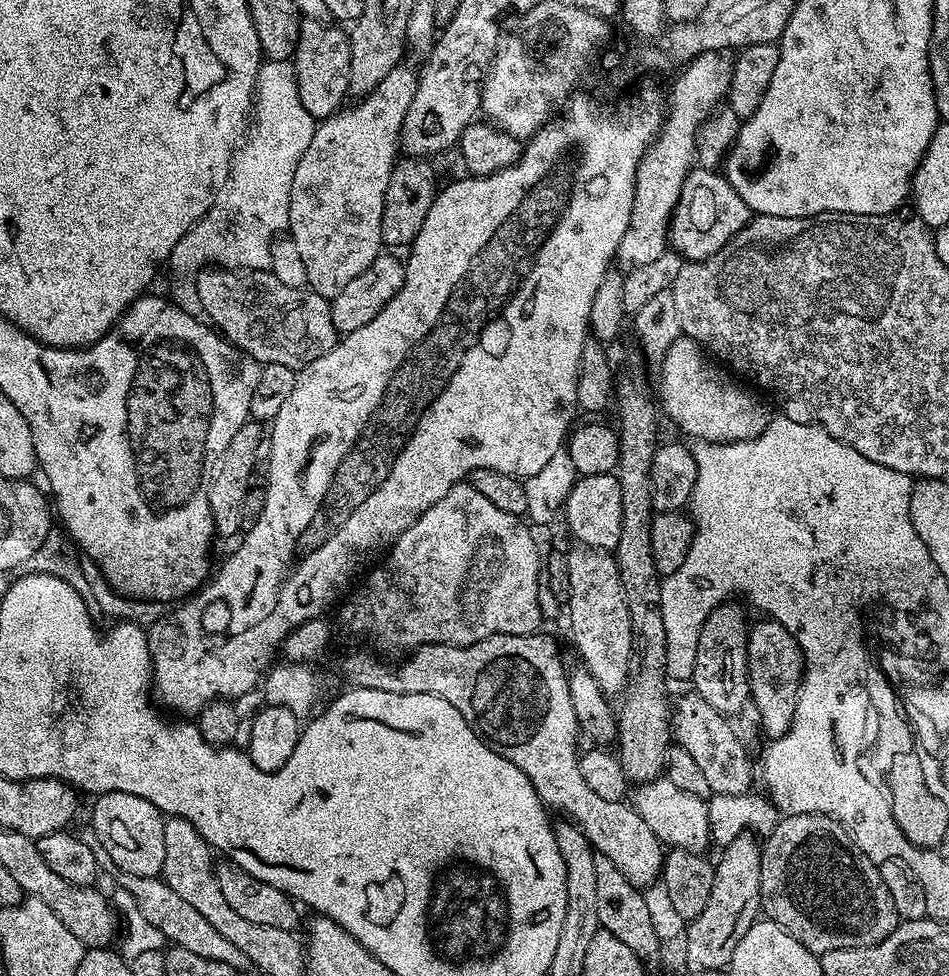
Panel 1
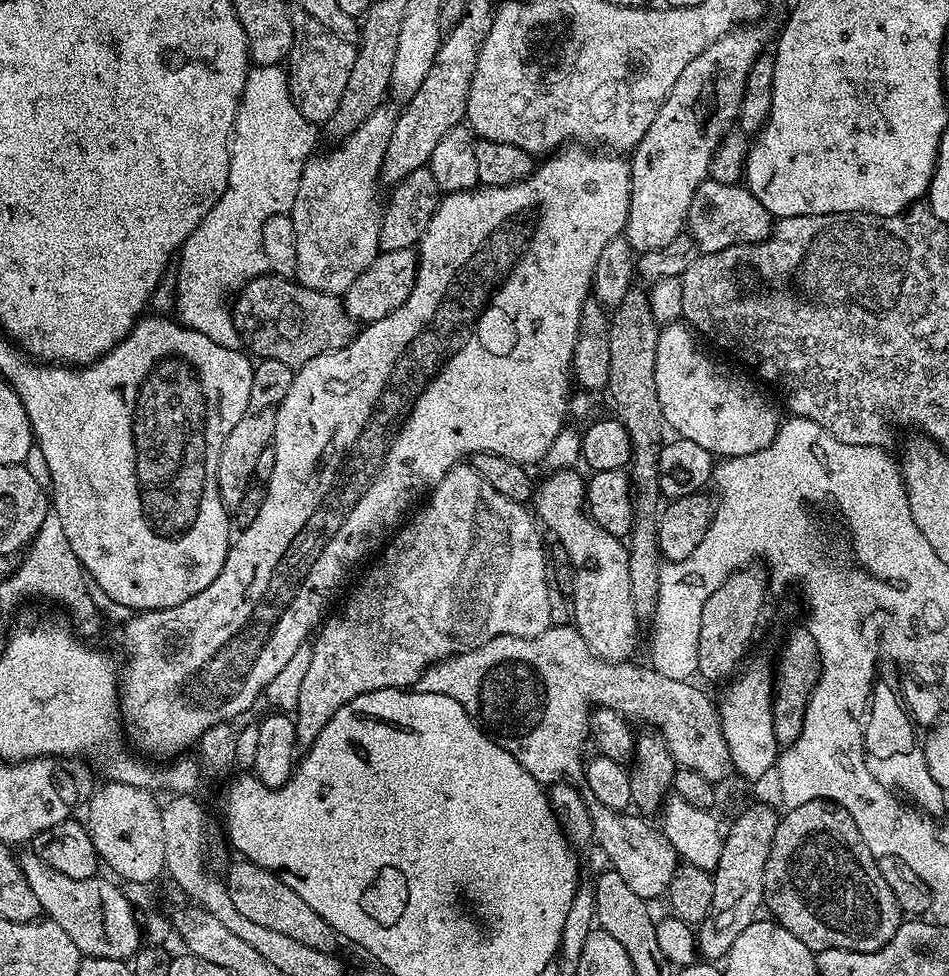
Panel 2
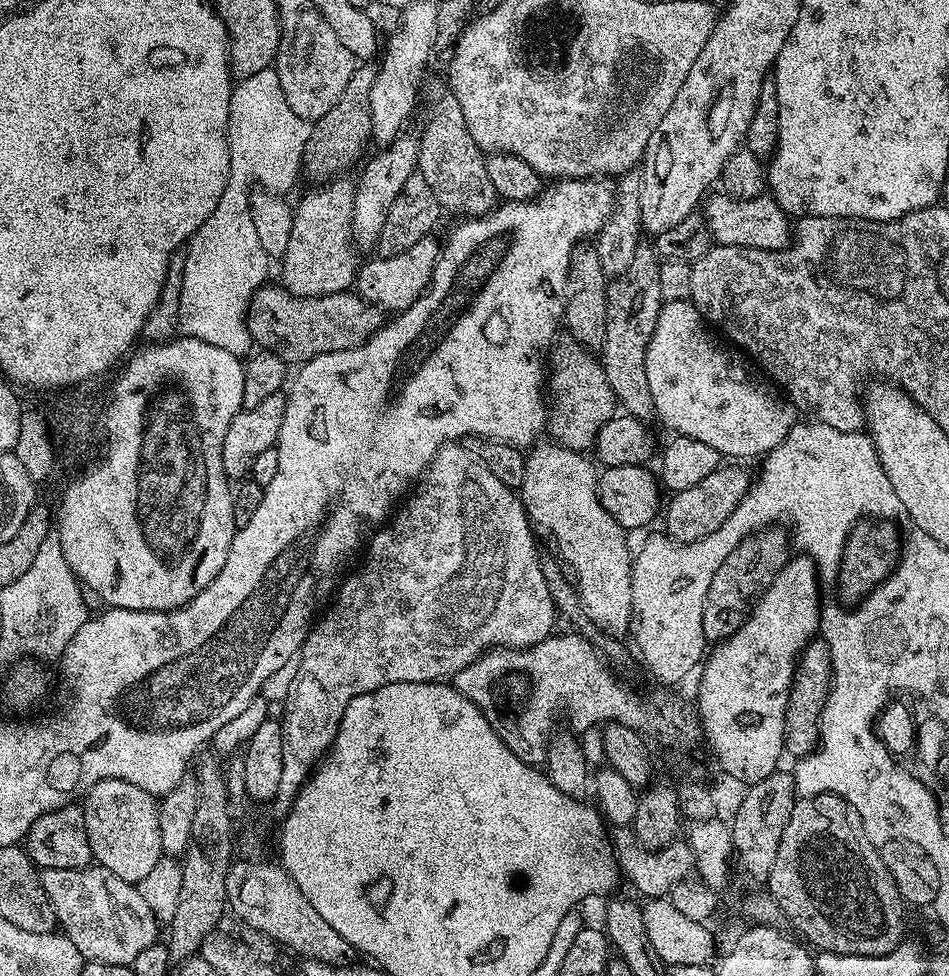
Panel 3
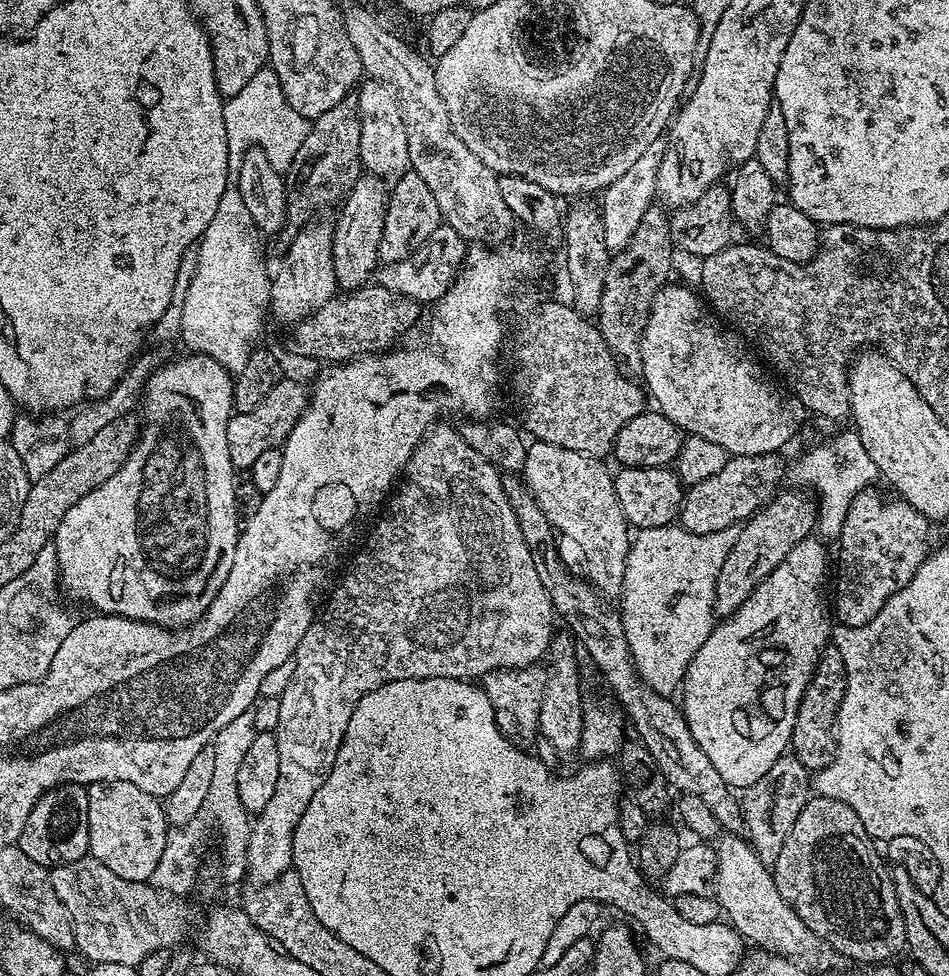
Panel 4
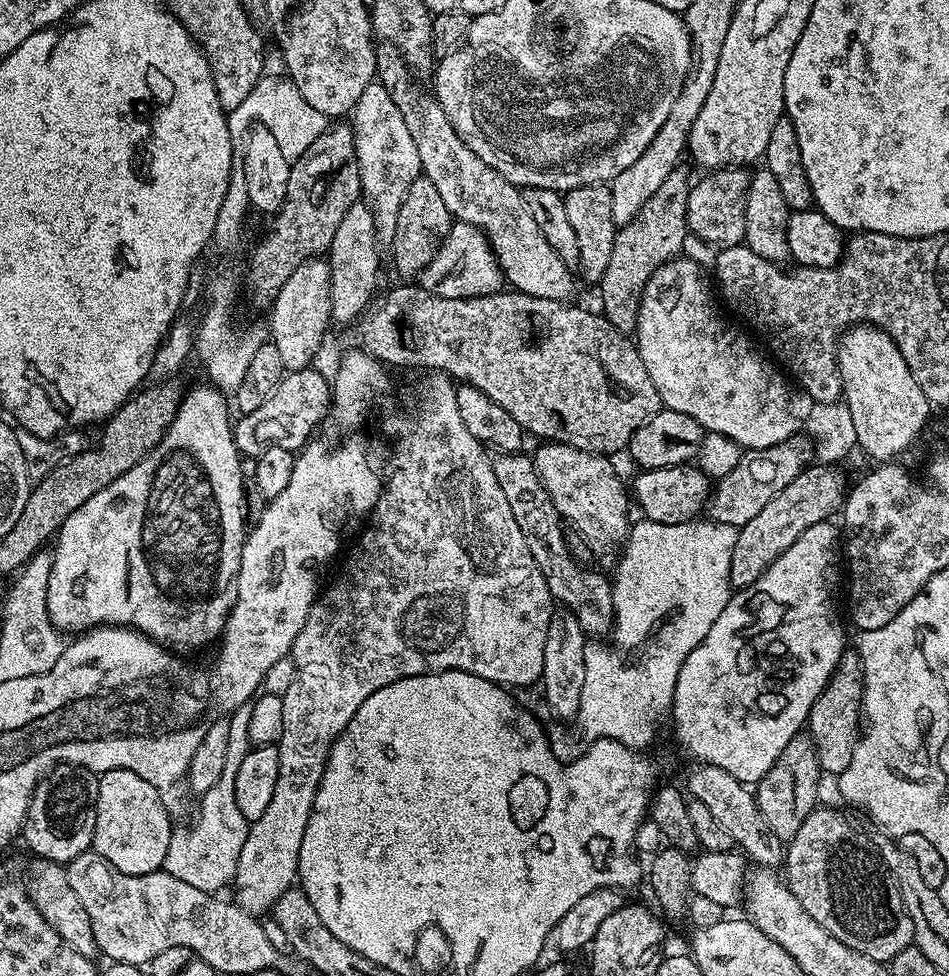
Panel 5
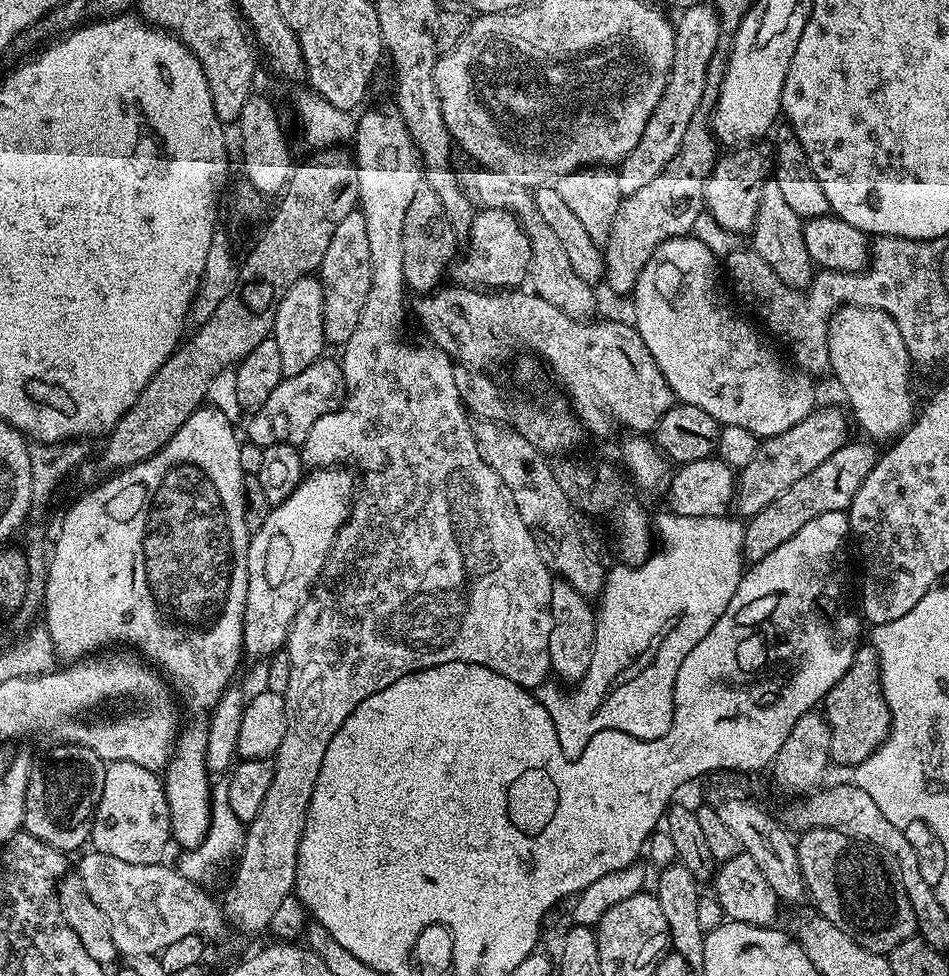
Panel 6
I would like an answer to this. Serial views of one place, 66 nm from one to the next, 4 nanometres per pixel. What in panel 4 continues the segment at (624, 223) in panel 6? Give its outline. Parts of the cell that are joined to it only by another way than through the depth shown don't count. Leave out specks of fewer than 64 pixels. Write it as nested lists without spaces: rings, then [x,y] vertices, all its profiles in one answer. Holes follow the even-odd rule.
[[[659,207],[648,209],[642,222],[638,222],[638,230],[634,230],[634,238],[630,238],[622,251],[613,255],[606,270],[606,286],[602,286],[602,302],[598,313],[600,333],[606,338],[613,356],[633,370],[640,366],[640,343],[644,337],[646,322],[650,318],[650,306],[658,290],[669,283],[672,272],[672,226],[669,213]]]

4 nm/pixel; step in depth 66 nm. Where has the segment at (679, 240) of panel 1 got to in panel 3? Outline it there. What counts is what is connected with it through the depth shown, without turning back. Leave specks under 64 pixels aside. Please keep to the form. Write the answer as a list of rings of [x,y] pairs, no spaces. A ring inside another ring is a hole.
[[[727,194],[719,195],[709,195],[702,204],[704,221],[708,223],[711,239],[717,245],[757,248],[771,252],[781,252],[788,247],[790,243],[790,217],[787,212],[783,212],[771,195],[761,194],[753,200],[739,200]]]

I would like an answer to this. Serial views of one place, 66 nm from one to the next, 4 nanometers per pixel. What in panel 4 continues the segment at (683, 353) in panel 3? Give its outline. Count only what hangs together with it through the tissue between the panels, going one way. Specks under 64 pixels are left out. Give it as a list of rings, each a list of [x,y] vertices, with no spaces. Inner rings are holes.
[[[669,282],[658,290],[650,306],[650,318],[640,343],[639,366],[639,371],[644,372],[642,384],[647,395],[656,399],[658,411],[677,424],[681,432],[706,438],[706,442],[718,442],[729,457],[779,453],[780,447],[790,443],[796,431],[803,426],[806,409],[799,398],[773,379],[769,369],[757,359],[744,337],[721,323],[703,295],[691,291],[693,289],[683,283]]]

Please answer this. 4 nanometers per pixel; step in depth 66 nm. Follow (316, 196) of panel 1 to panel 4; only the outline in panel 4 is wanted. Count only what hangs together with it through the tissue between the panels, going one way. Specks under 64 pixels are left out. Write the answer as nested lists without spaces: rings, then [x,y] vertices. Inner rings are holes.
[[[316,218],[303,225],[292,240],[280,269],[274,272],[272,281],[271,315],[276,315],[287,326],[295,326],[308,316],[313,316],[319,308],[326,306],[338,295],[338,285],[334,272],[334,254],[332,253],[333,225],[323,224]]]

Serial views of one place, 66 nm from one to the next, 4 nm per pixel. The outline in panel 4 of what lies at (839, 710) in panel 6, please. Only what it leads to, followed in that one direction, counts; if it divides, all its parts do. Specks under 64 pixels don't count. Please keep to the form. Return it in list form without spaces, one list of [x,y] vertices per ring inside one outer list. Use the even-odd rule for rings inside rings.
[[[829,646],[820,654],[820,661],[812,675],[812,681],[806,686],[798,714],[794,718],[791,751],[809,770],[828,767],[836,756],[836,712],[844,701],[844,663],[840,660],[840,651]]]

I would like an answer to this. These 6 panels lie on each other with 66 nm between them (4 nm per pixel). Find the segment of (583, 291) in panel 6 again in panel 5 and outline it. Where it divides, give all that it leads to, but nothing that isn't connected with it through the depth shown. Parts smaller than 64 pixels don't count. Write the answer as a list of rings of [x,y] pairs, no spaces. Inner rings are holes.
[[[380,42],[376,44],[376,70],[378,73],[379,83],[387,88],[388,93],[394,98],[394,106],[402,110],[402,118],[406,118],[406,130],[414,138],[414,146],[418,146],[418,158],[420,159],[421,173],[438,186],[438,194],[442,194],[442,202],[446,202],[446,210],[461,224],[473,224],[479,228],[488,238],[493,252],[496,253],[497,260],[500,261],[500,267],[506,277],[507,283],[515,291],[525,292],[531,296],[541,296],[551,300],[571,301],[572,297],[572,272],[573,269],[568,265],[559,252],[546,242],[542,230],[538,230],[538,222],[530,214],[530,210],[524,204],[524,197],[521,189],[517,188],[498,170],[486,166],[462,138],[454,130],[450,118],[442,110],[439,99],[431,91],[424,91],[415,75],[409,71],[406,61],[400,57],[400,51],[393,44]]]

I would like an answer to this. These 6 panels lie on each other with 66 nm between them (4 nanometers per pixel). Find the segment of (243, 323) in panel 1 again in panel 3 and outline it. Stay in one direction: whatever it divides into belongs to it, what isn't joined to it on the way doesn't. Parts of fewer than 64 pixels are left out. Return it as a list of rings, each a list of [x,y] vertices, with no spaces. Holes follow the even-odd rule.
[[[265,283],[263,288],[259,288],[252,295],[252,301],[248,303],[246,317],[248,333],[263,351],[273,352],[289,366],[306,364],[318,358],[318,354],[334,354],[338,350],[357,348],[358,345],[365,344],[371,339],[385,323],[385,313],[375,308],[373,304],[367,304],[361,296],[356,295],[355,291],[335,292],[329,296],[295,296],[279,283],[276,283],[277,285],[272,283]]]

